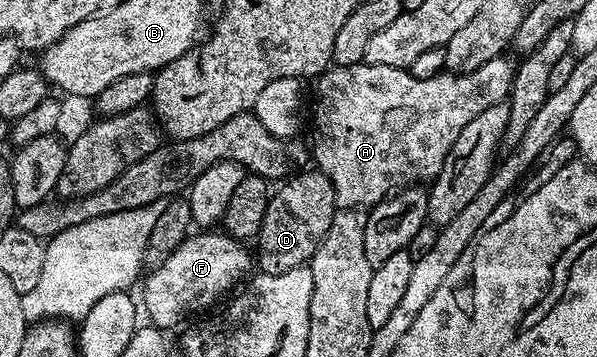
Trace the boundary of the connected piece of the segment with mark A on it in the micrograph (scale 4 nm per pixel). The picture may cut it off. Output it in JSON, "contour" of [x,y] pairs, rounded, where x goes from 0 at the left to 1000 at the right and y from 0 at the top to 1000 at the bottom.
{"contour":[[[838,157],[806,179],[784,207],[744,202],[722,218],[700,218],[673,185],[640,185],[600,174],[596,185],[564,185],[533,210],[534,277],[528,286],[526,462],[553,504],[561,529],[561,571],[568,583],[620,583],[643,555],[690,515],[715,515],[735,490],[752,415],[772,381],[772,359],[812,303],[851,283],[863,185]]]}

